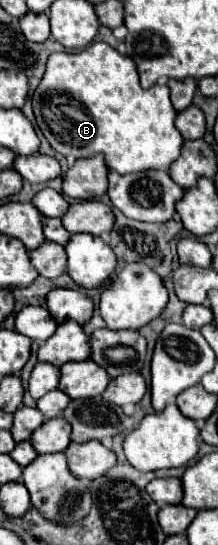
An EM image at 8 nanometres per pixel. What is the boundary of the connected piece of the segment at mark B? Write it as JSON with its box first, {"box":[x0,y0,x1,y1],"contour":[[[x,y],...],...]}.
{"box":[32,43,184,175],"contour":[[[92,43],[80,53],[52,53],[46,63],[46,73],[34,91],[32,107],[40,131],[60,155],[88,159],[104,153],[106,165],[120,175],[148,169],[166,171],[170,163],[180,157],[184,139],[174,125],[176,109],[170,103],[168,87],[154,85],[150,89],[142,89],[134,61],[120,55],[108,43]]]}

